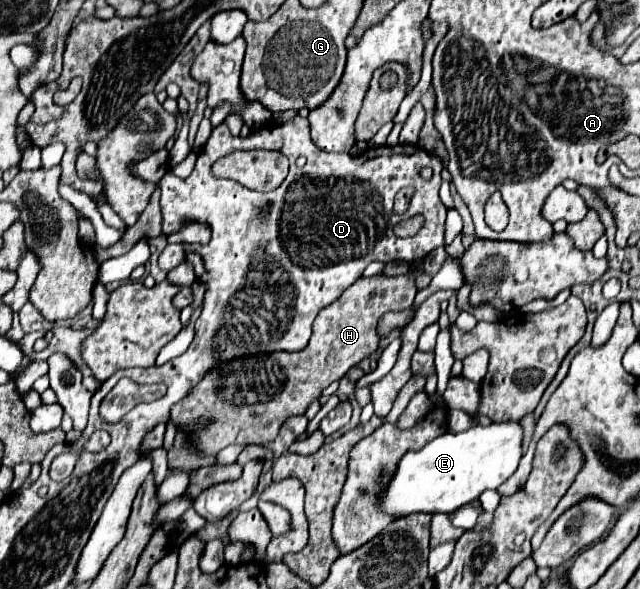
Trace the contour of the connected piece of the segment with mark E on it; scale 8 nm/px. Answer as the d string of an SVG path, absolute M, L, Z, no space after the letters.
M491 422L489 426L475 424L463 432L447 432L435 440L431 440L419 452L407 452L399 462L399 468L387 488L387 492L379 500L379 508L383 512L391 512L395 516L407 516L413 512L453 512L463 504L469 504L481 496L485 490L499 488L515 470L523 456L523 428L521 422Z

